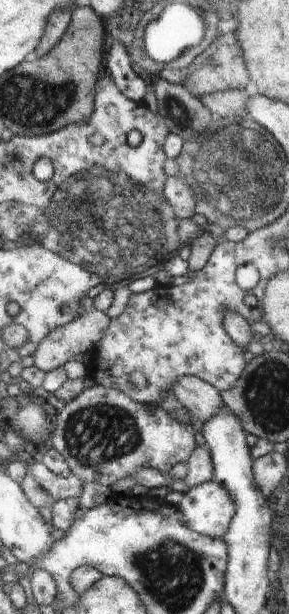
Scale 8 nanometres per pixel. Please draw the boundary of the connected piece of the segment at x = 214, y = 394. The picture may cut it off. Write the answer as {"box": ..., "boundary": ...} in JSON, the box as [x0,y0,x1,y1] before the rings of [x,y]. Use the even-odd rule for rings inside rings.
{"box":[173,376,224,423],"boundary":[[[193,376],[179,378],[173,386],[173,394],[190,411],[193,420],[203,423],[224,406],[222,395],[211,383]]]}

